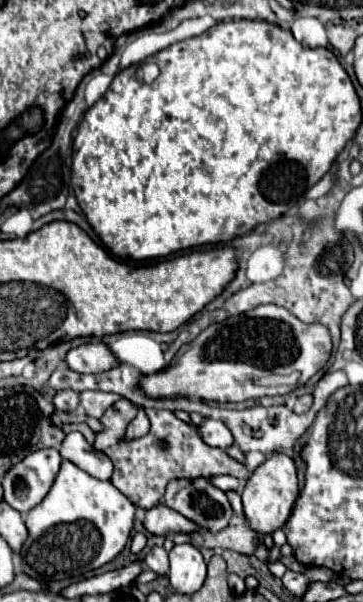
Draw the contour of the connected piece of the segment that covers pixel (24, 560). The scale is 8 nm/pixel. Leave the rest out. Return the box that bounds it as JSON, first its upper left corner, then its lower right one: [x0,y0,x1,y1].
[19,461,135,581]

